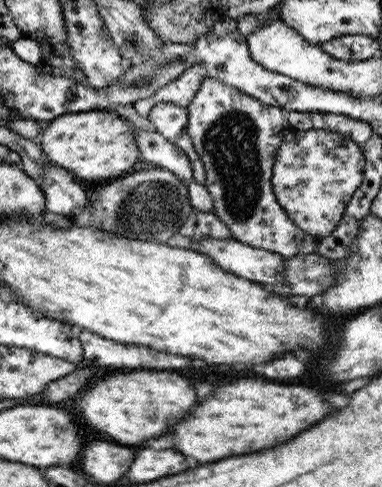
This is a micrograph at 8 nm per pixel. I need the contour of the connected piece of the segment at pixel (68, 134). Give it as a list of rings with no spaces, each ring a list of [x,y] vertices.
[[[94,110],[80,114],[65,114],[44,124],[38,144],[44,155],[58,167],[67,169],[73,176],[98,182],[122,175],[130,167],[140,163],[140,155],[133,126],[126,125],[113,111]]]

